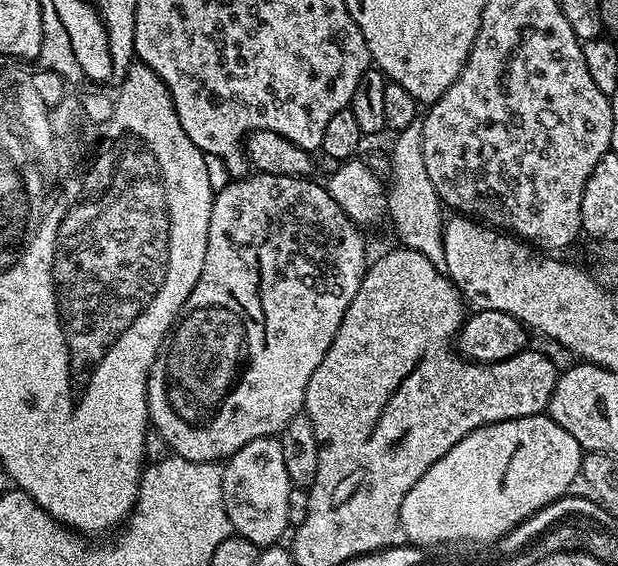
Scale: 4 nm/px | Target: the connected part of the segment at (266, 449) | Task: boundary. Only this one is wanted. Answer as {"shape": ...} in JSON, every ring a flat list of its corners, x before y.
{"shape":[[277,437,257,438,244,448,240,448,231,458,225,459,222,466,222,491,224,492,224,508,228,512,233,533,239,538,247,538,260,548,275,545,281,534,288,530,288,492,292,489,288,471,284,468,284,455,280,452]]}

